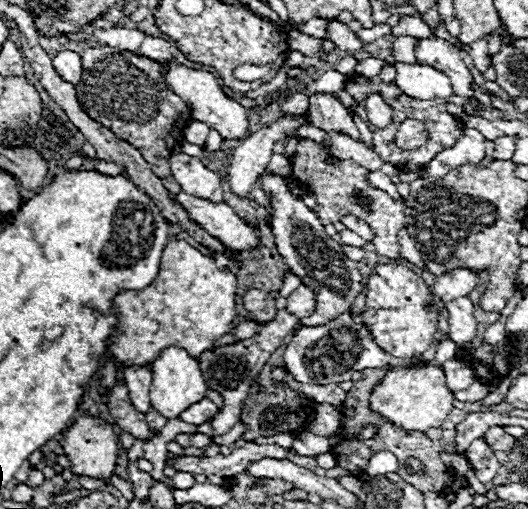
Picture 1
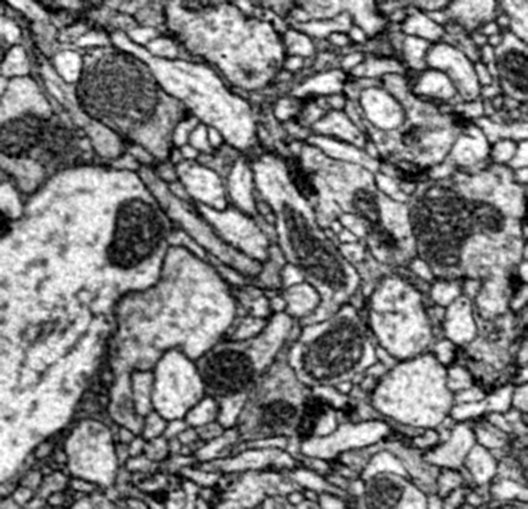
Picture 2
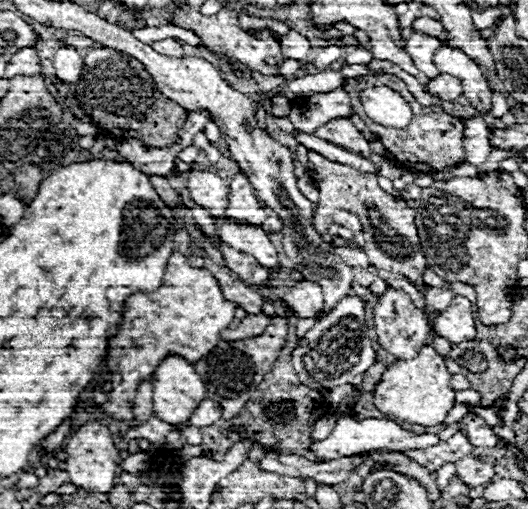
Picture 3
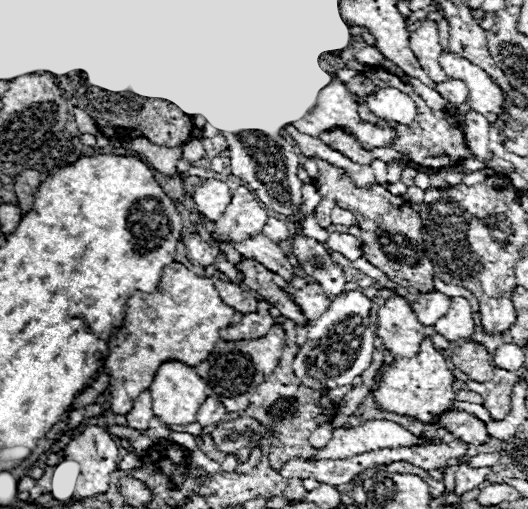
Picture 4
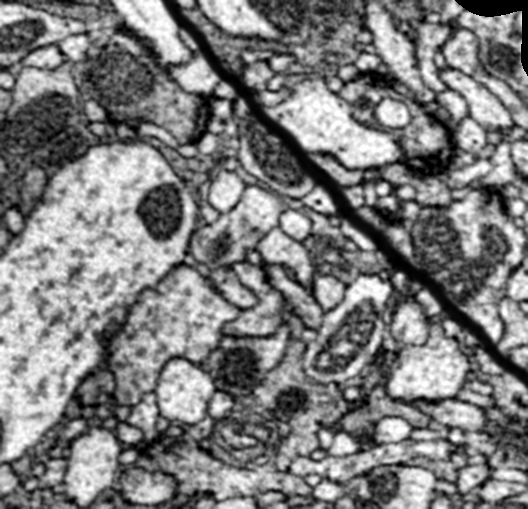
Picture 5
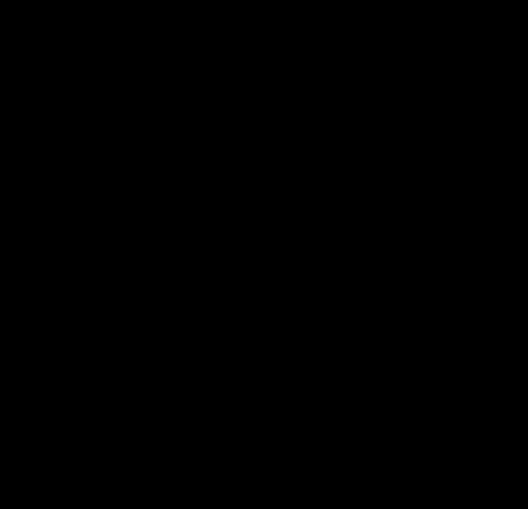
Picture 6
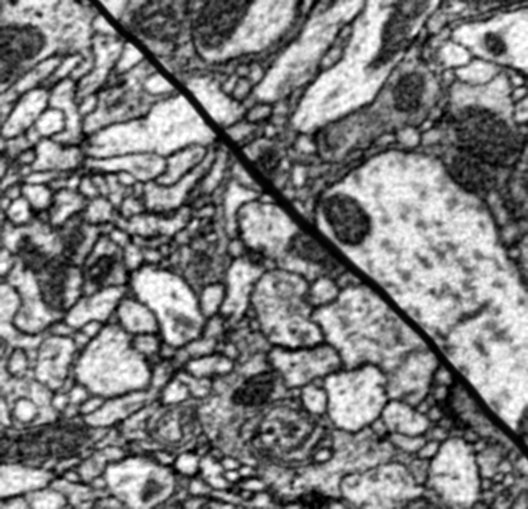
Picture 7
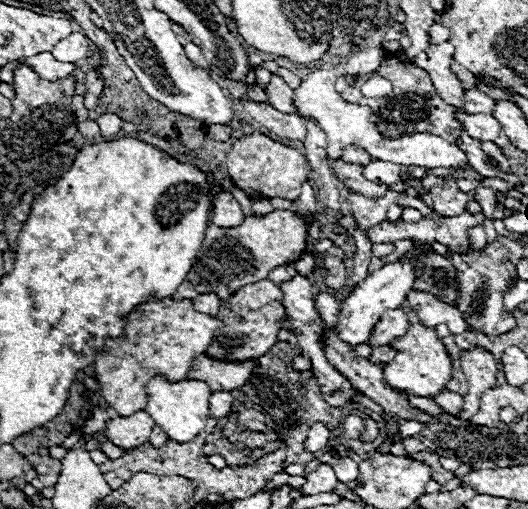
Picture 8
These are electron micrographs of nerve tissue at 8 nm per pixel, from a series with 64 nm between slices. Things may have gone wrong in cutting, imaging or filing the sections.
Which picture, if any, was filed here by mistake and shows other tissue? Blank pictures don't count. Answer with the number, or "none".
none

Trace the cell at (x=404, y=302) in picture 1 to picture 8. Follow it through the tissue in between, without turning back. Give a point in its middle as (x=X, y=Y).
(x=380, y=356)

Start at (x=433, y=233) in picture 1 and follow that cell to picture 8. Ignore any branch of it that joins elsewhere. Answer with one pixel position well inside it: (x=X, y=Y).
(x=484, y=277)

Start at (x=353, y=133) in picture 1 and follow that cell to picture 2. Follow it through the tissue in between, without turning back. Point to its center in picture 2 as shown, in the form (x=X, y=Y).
(x=337, y=124)

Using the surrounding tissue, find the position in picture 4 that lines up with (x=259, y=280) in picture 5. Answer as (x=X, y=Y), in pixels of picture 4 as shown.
(x=251, y=288)

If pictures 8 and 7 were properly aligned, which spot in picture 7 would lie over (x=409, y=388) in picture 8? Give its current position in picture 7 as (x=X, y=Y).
(x=123, y=384)

